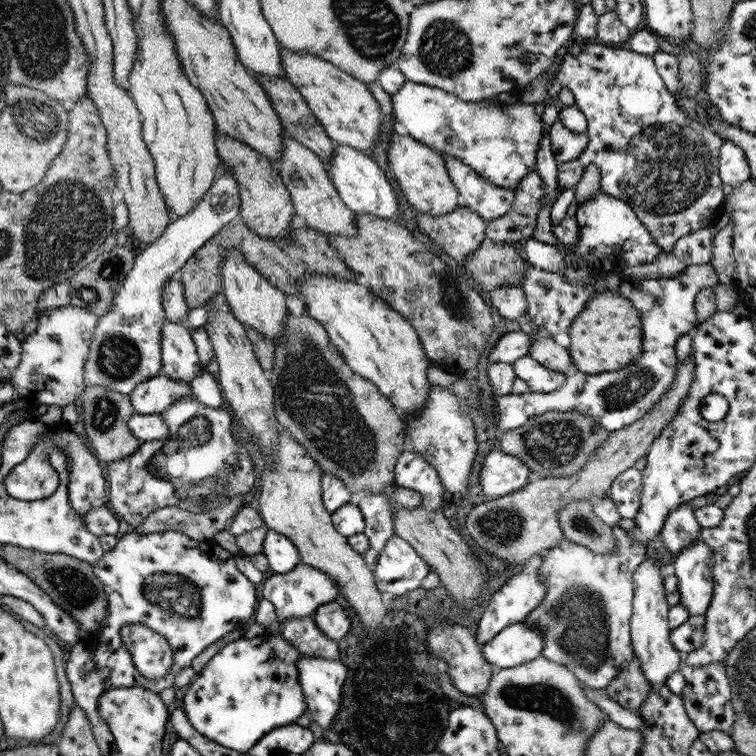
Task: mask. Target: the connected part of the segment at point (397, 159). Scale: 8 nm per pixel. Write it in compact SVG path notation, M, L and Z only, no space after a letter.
M392 134L389 139L389 167L402 192L417 212L428 216L444 216L458 208L458 191L452 183L443 156L431 147L425 146L420 140L408 135Z

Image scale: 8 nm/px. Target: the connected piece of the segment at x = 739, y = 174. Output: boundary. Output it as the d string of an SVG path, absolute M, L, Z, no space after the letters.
M724 140L719 155L718 172L726 188L738 187L752 178L748 160L740 146Z

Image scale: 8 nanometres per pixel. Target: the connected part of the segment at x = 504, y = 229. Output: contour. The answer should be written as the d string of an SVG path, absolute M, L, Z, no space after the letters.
M532 170L530 174L526 174L514 188L514 202L504 216L496 218L496 220L487 221L485 238L494 240L494 242L505 242L513 245L519 245L532 239L534 229L536 229L536 221L538 221L538 210L542 207L542 203L546 201L544 196L544 182L538 174L538 170Z

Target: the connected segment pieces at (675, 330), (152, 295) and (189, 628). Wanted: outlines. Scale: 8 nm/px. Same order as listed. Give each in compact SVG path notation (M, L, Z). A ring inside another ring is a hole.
M711 263L690 265L680 272L676 277L660 279L642 279L642 280L622 280L619 294L628 298L628 300L638 309L642 323L642 355L628 367L616 370L615 372L606 372L599 374L585 374L577 371L572 376L567 376L566 381L560 389L554 390L548 394L526 392L525 394L506 394L494 396L492 406L494 408L496 421L498 421L499 431L514 431L524 426L533 417L540 416L549 411L558 413L576 412L583 416L592 418L599 426L605 430L616 431L631 426L638 422L652 408L660 397L662 397L672 385L675 378L676 366L679 362L676 357L676 340L684 333L692 332L697 326L697 316L695 310L695 298L702 288L715 288L719 282L719 275Z
M221 165L198 205L178 218L173 217L159 240L152 241L136 256L130 273L120 285L120 291L112 299L110 309L100 317L92 333L90 357L83 374L86 387L106 387L107 390L130 396L138 386L162 373L162 327L166 321L162 289L168 277L181 269L196 250L236 218L240 207L240 191L234 173L228 171L228 165Z
M133 529L117 540L111 551L105 552L102 560L95 562L94 571L106 587L110 600L108 616L100 636L96 637L95 653L96 670L100 678L106 681L108 688L138 686L159 693L166 688L174 688L174 677L192 660L214 641L237 629L243 629L253 622L254 611L258 606L259 586L254 585L238 568L234 554L220 547L212 539L194 540L183 532L168 530L166 532L136 533ZM126 624L144 624L159 636L168 641L174 652L174 663L166 677L148 679L138 672L134 661L130 658L128 647L122 641L121 631ZM110 668L111 673L104 675L102 670Z

